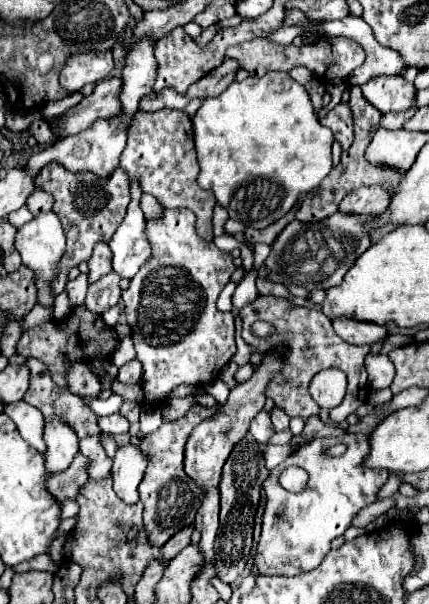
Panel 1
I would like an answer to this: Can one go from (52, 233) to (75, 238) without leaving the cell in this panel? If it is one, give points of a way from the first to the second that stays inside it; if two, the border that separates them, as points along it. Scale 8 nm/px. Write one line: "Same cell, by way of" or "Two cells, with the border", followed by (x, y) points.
Two cells, with the border (52, 211), (60, 219), (65, 234), (65, 250), (60, 260), (58, 260), (55, 277), (49, 283), (53, 298)

